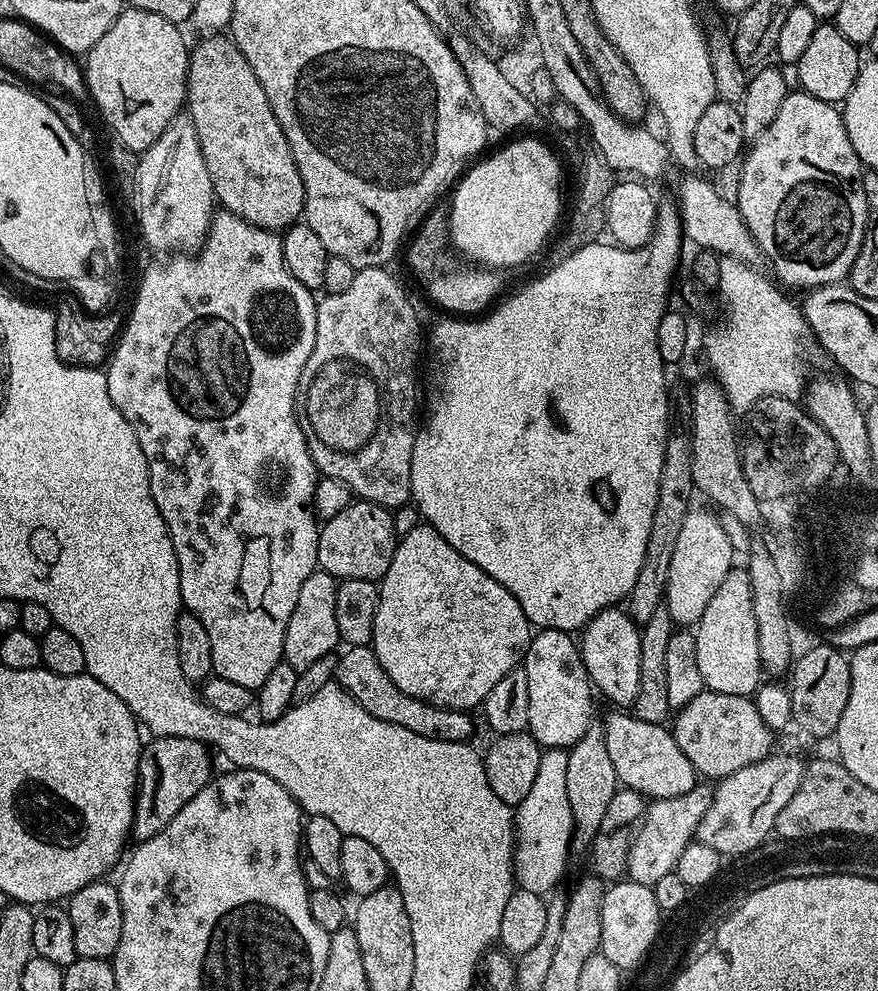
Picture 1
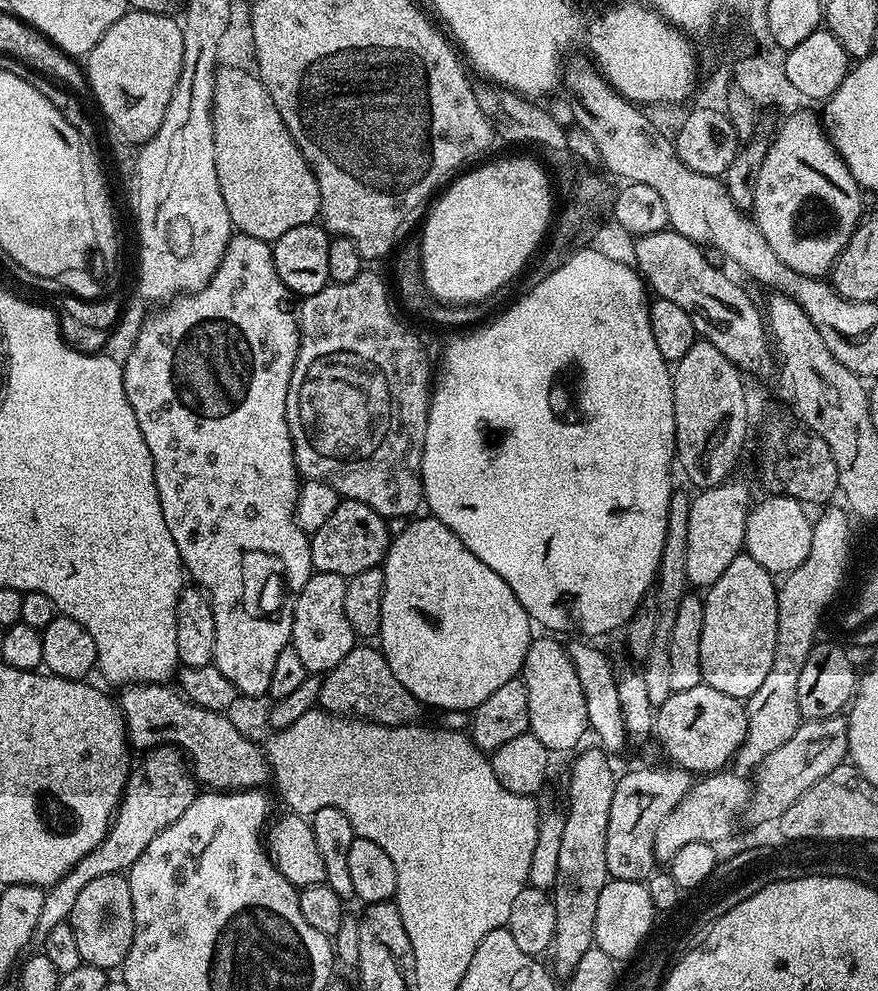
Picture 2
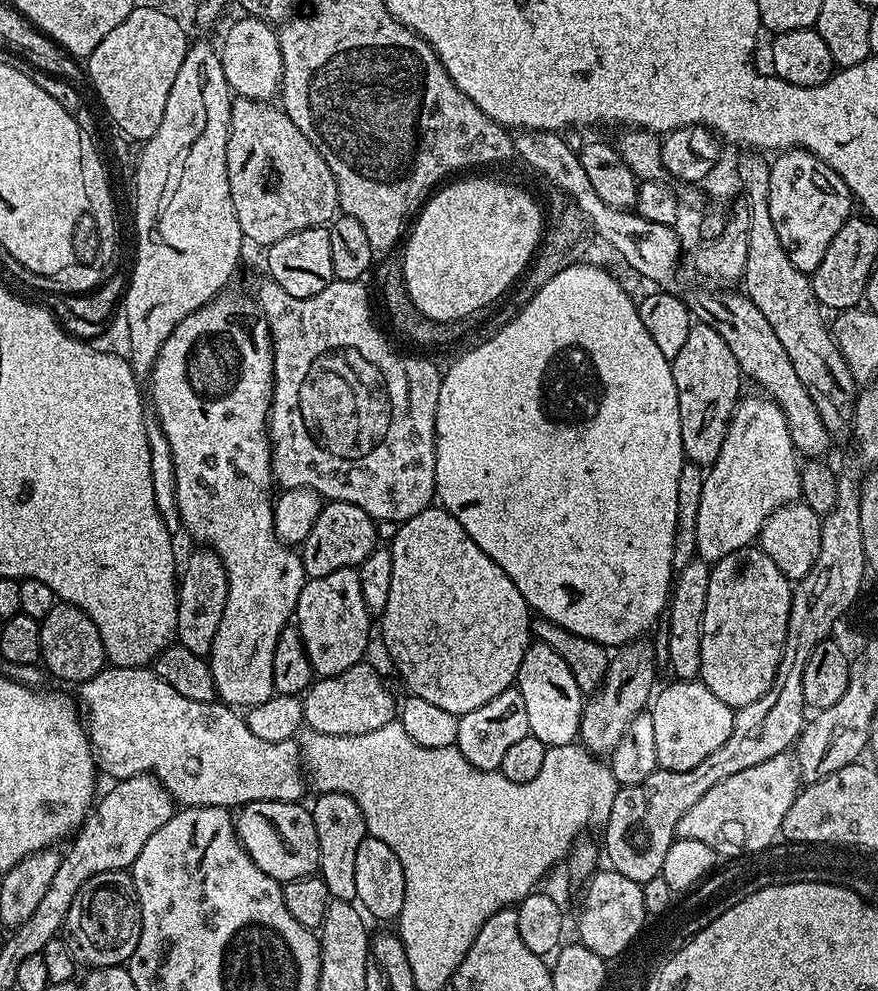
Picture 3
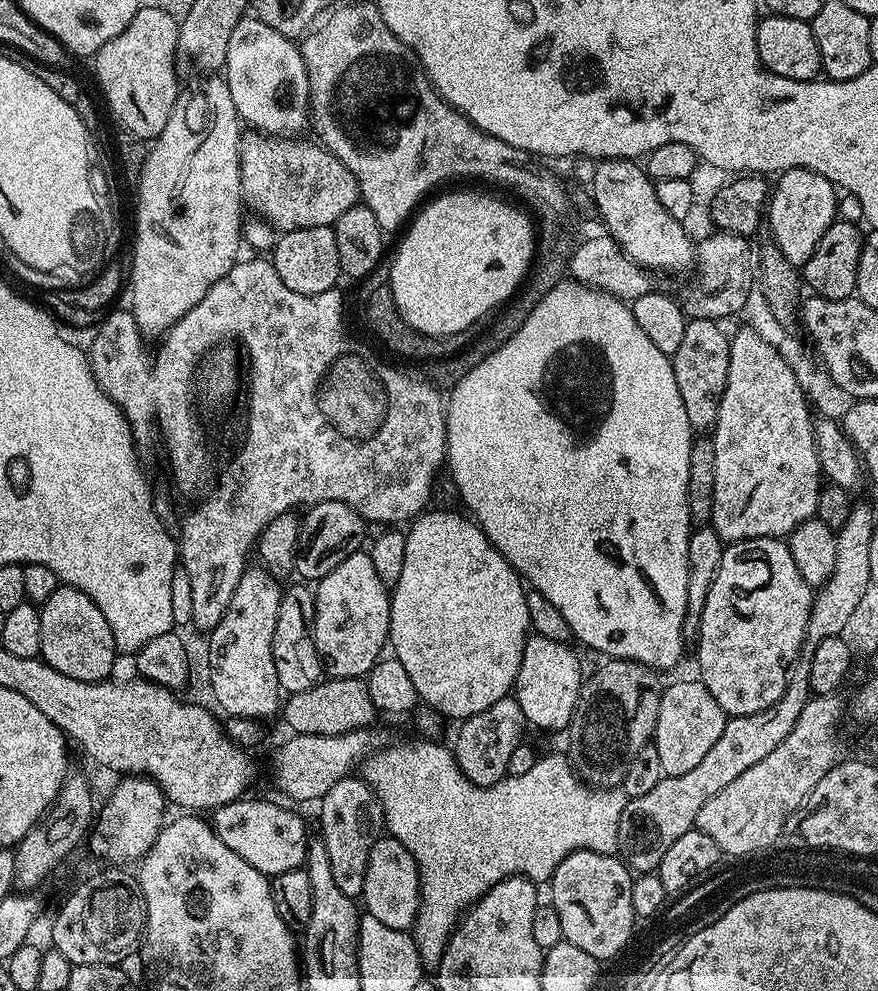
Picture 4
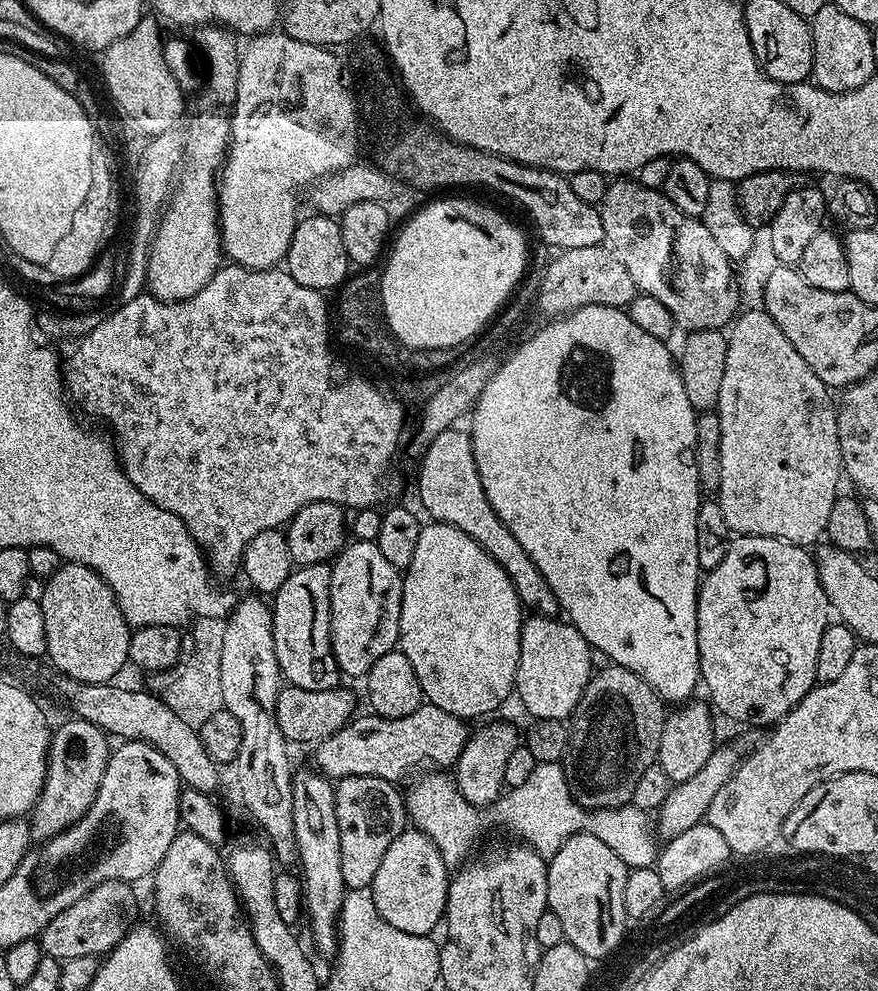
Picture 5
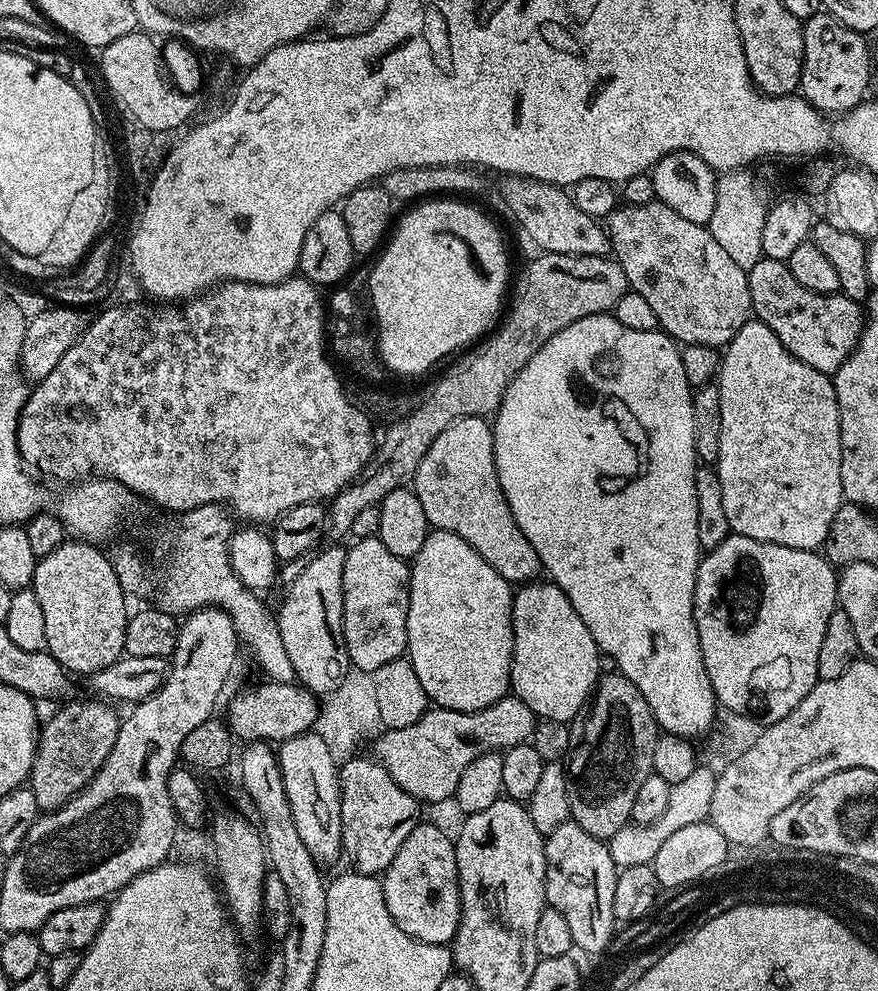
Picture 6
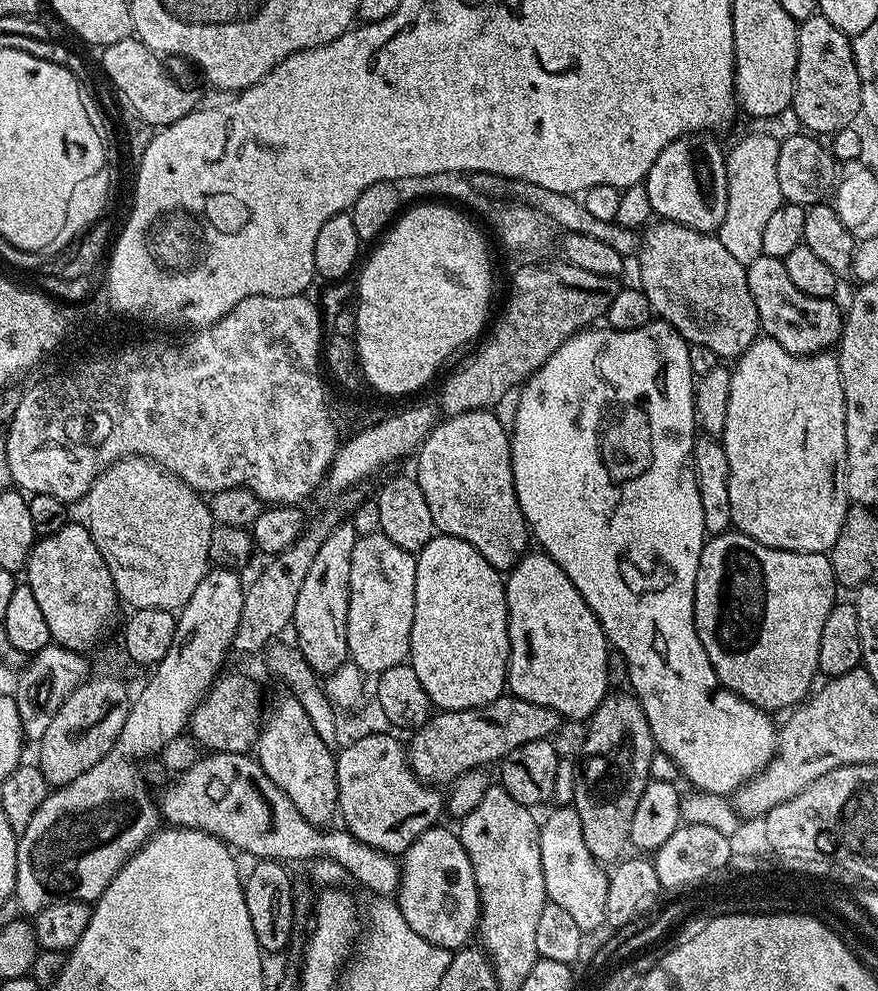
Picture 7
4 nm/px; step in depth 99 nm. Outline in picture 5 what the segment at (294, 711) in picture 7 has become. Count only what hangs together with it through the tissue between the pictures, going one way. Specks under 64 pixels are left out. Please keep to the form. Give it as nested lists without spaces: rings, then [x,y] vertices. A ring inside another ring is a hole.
[[[309,766],[292,773],[294,794],[294,838],[298,868],[302,873],[306,924],[312,927],[312,940],[322,955],[335,957],[340,930],[340,911],[346,891],[342,882],[342,846],[338,842],[336,789],[323,772]]]

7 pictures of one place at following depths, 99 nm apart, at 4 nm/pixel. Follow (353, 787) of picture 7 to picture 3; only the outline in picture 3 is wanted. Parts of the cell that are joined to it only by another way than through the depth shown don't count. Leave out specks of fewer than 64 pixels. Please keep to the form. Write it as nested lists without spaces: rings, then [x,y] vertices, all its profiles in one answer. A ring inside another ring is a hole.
[[[322,792],[310,804],[315,829],[318,832],[318,874],[326,882],[326,890],[333,900],[356,900],[354,890],[354,858],[358,854],[358,846],[362,846],[368,835],[366,822],[362,818],[362,810],[354,798],[345,792]]]

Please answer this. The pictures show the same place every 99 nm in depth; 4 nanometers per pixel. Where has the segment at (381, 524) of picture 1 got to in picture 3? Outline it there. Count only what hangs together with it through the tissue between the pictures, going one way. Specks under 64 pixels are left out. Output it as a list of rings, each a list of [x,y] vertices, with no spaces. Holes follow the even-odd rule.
[[[337,500],[325,503],[318,514],[318,522],[314,522],[314,530],[310,530],[299,549],[305,577],[322,578],[326,574],[334,574],[334,570],[359,566],[378,546],[375,526],[376,521],[362,510],[362,506]]]

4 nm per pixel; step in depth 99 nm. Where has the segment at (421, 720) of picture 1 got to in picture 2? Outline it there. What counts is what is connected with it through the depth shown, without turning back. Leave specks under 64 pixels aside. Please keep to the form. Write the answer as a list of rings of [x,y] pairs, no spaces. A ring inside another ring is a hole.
[[[376,646],[352,648],[350,654],[346,654],[346,658],[338,662],[338,666],[323,673],[318,704],[323,711],[335,712],[337,716],[351,716],[391,728],[413,725],[422,711],[419,700],[395,677],[383,652]]]

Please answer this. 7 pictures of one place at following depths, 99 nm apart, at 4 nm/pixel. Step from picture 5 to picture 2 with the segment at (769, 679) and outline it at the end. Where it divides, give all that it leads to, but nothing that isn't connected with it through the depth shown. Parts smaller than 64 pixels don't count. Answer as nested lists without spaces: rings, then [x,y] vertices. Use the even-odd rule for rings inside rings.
[[[741,554],[722,570],[718,582],[703,597],[702,674],[704,683],[747,701],[762,686],[774,662],[774,642],[778,638],[778,584],[754,558]]]

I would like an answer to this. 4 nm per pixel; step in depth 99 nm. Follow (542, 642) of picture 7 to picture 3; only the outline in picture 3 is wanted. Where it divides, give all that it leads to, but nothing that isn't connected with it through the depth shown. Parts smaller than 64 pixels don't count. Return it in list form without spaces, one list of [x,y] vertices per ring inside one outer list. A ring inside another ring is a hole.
[[[529,643],[516,675],[515,687],[526,702],[526,722],[531,736],[550,748],[566,746],[579,737],[586,696],[578,682],[574,682],[574,674],[570,674],[570,666],[566,666],[562,654],[554,654],[550,646],[542,643]]]

